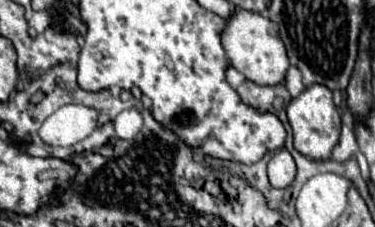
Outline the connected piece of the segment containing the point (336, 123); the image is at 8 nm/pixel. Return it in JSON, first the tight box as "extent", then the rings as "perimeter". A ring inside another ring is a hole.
{"extent":[287,84,341,162],"perimeter":[[[313,84],[299,98],[293,98],[291,104],[287,106],[287,118],[293,130],[293,142],[295,142],[297,152],[305,154],[307,158],[319,160],[319,162],[331,158],[331,152],[339,142],[341,118],[333,104],[333,94],[327,86]]]}

